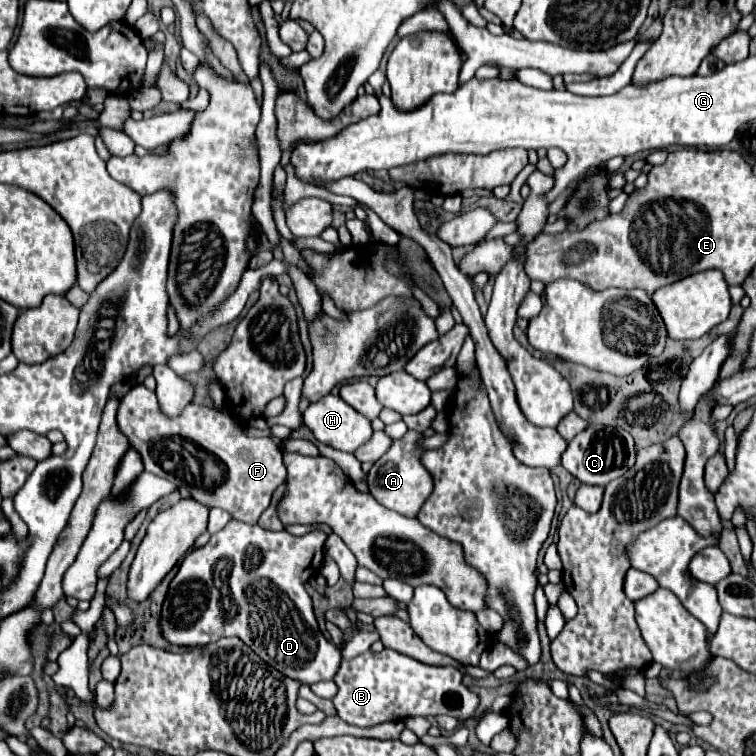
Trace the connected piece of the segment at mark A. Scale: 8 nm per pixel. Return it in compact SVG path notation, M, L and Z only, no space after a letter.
M408 430L406 436L394 440L392 448L378 462L374 462L368 472L368 492L382 506L396 510L402 516L416 516L434 490L434 478L430 478L430 472L426 472L426 466L422 464L422 452L426 452L426 448L420 446L420 440L424 440L422 432Z

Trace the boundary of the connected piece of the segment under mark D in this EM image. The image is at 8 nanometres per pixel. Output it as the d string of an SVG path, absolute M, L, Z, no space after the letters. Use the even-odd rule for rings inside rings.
M230 520L220 532L210 538L206 546L190 552L182 560L162 608L160 624L164 638L174 646L196 648L220 640L222 636L238 636L266 664L274 666L288 678L294 678L308 686L314 684L314 680L334 678L340 664L340 650L318 628L312 598L304 588L304 584L312 574L318 572L324 560L326 538L328 536L324 532L292 536L286 530L270 532L260 526L248 526L244 522Z

